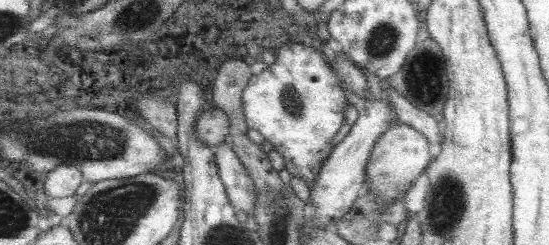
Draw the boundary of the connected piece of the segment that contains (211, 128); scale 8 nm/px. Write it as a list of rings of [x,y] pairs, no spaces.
[[[207,110],[201,114],[199,122],[197,122],[197,132],[199,138],[211,146],[217,148],[219,144],[223,144],[231,132],[231,116],[225,110]]]

